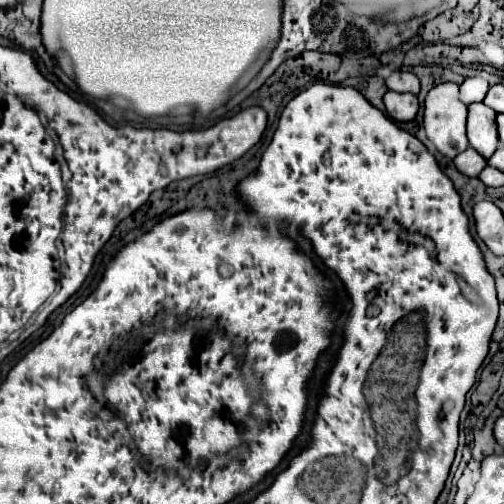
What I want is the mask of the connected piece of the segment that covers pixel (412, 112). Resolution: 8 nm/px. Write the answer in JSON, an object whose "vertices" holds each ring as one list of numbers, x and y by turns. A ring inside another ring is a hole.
{"vertices":[[386,92,384,104,386,104,388,116,396,122,410,122,418,114,418,98,414,94]]}

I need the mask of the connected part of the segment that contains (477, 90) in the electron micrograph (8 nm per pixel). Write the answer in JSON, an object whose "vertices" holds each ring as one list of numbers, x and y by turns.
{"vertices":[[466,78,460,84,460,100,464,104,472,104,472,102,482,102,484,96,488,92,488,82,484,78]]}

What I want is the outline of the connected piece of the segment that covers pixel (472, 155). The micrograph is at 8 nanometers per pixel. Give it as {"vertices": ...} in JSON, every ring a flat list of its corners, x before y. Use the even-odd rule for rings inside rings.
{"vertices":[[472,148,464,150,462,154,458,154,452,162,454,162,458,172,462,172,464,176,470,176,470,178,478,176,480,170,486,166,486,160,482,156,478,156,478,152,472,150]]}

